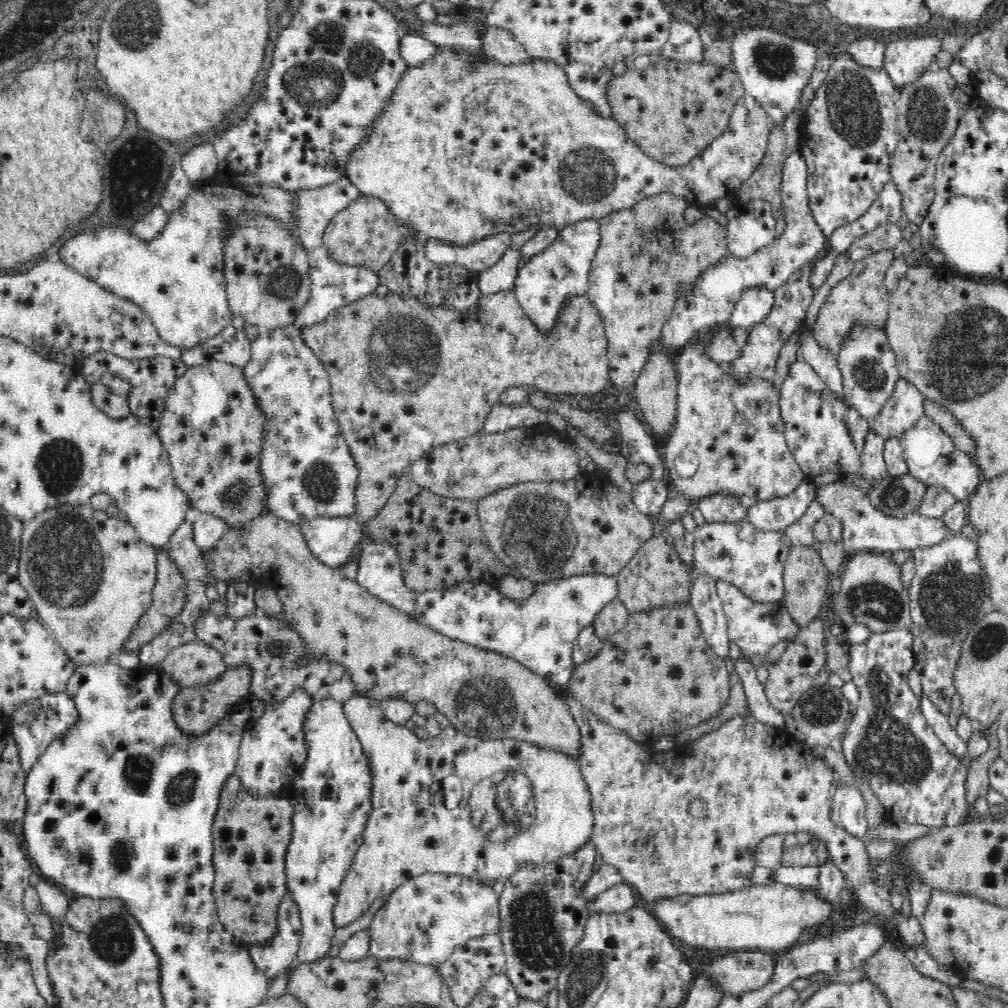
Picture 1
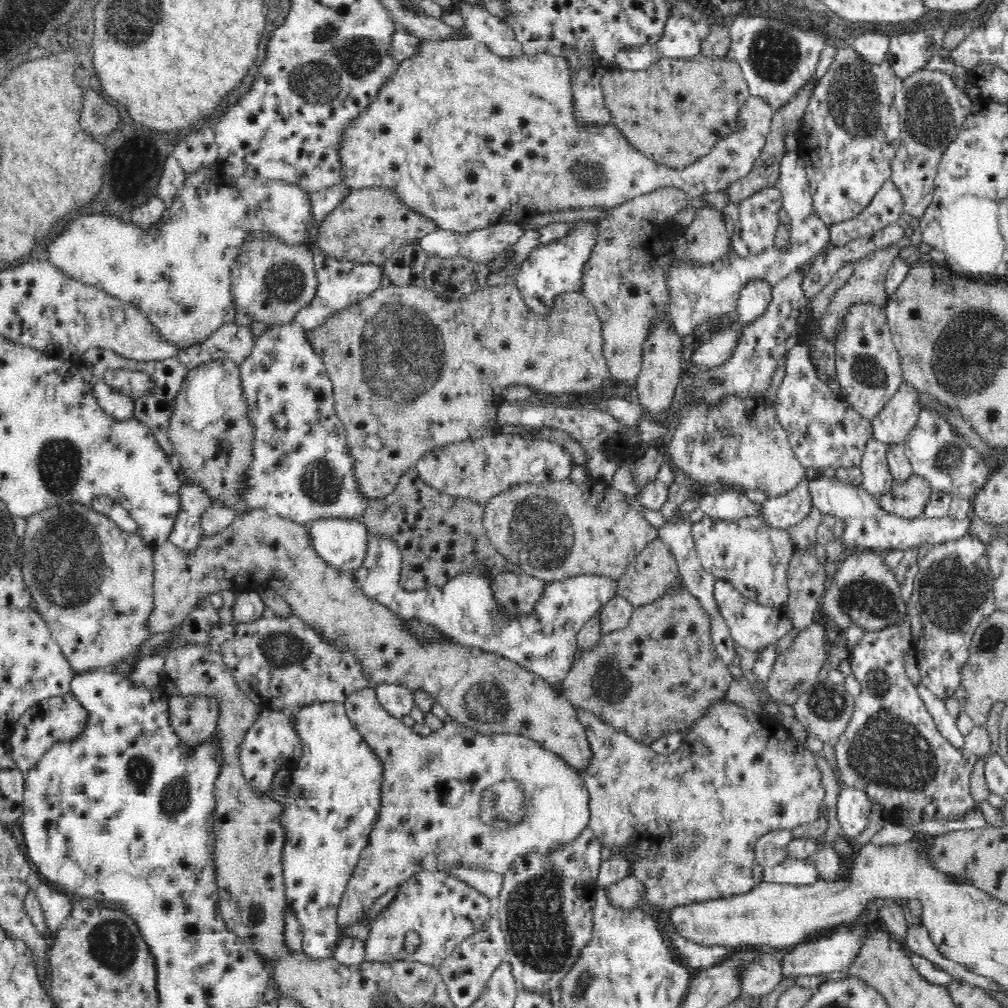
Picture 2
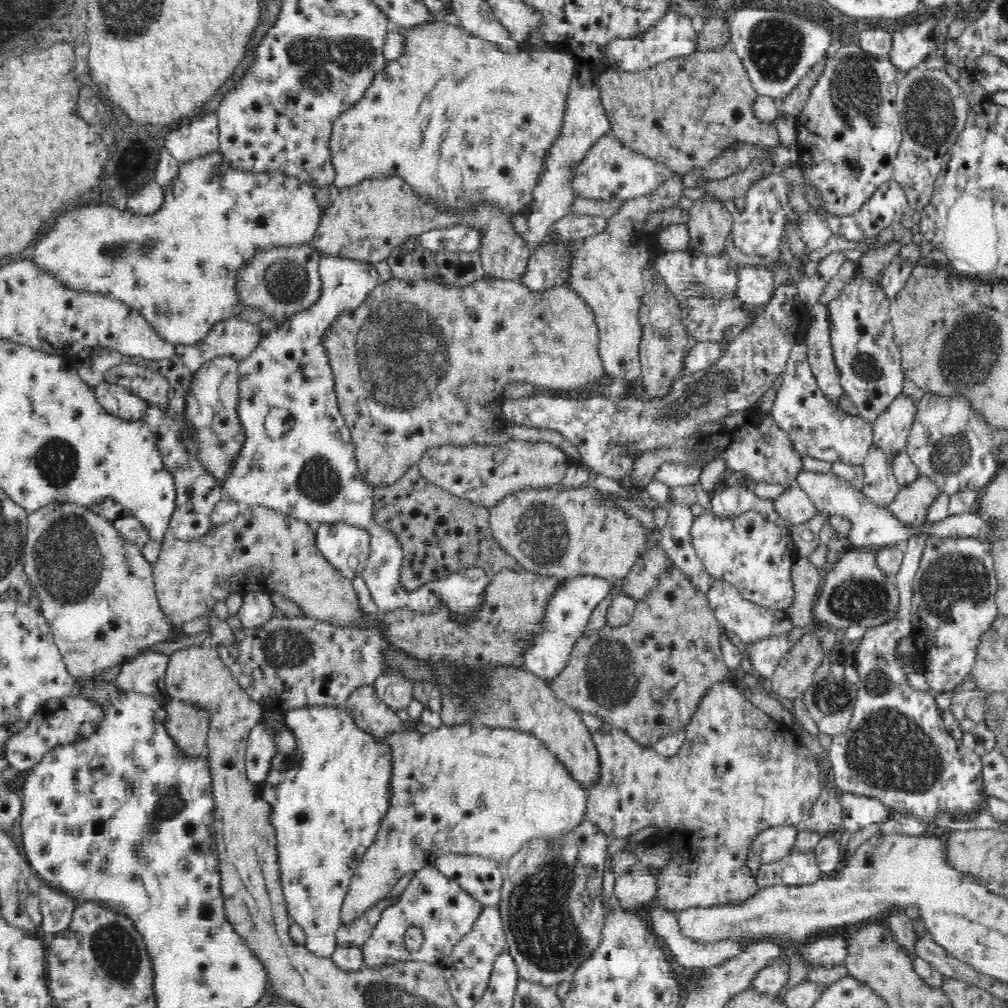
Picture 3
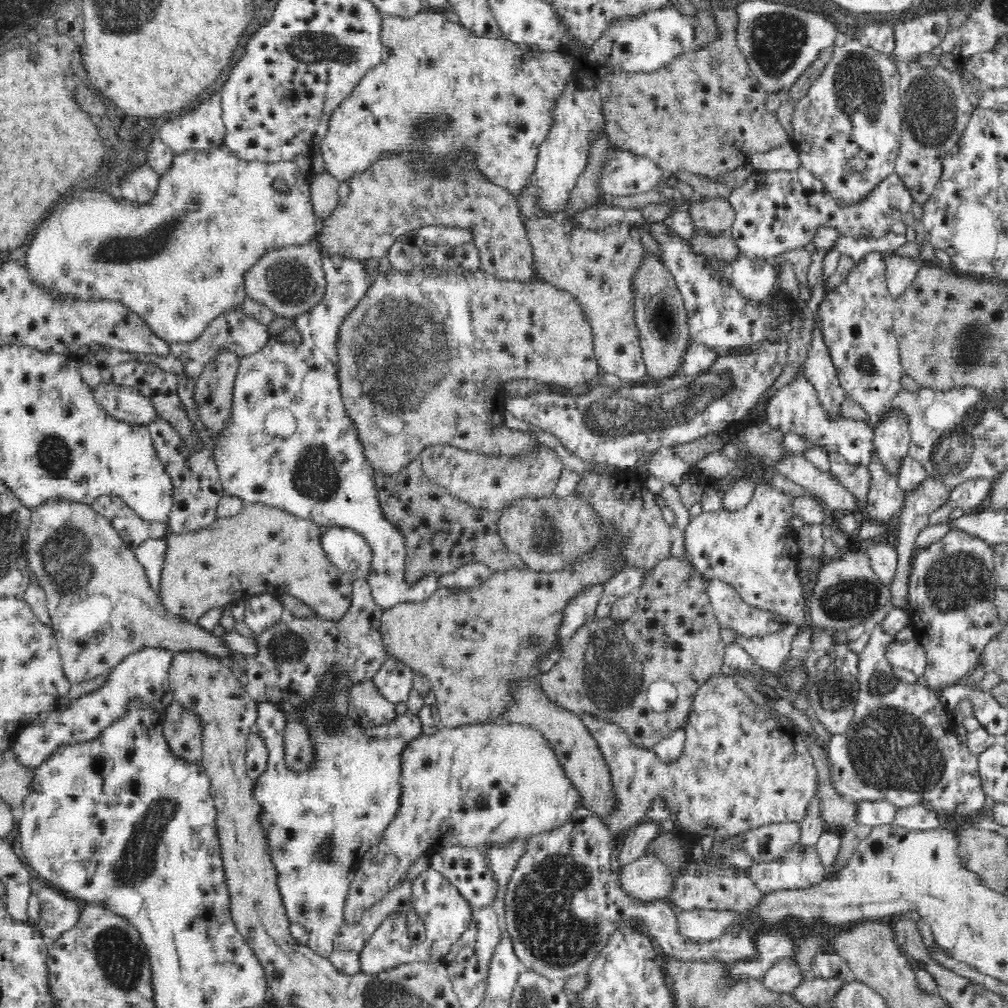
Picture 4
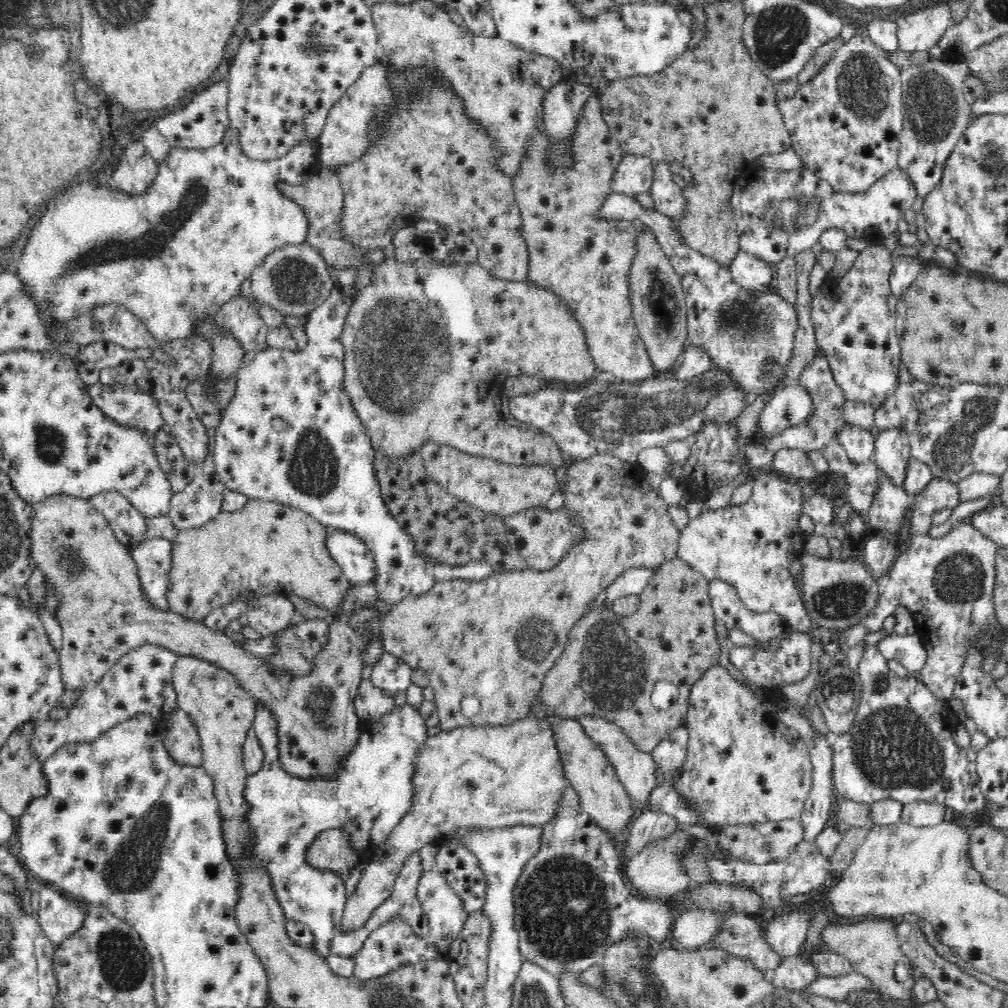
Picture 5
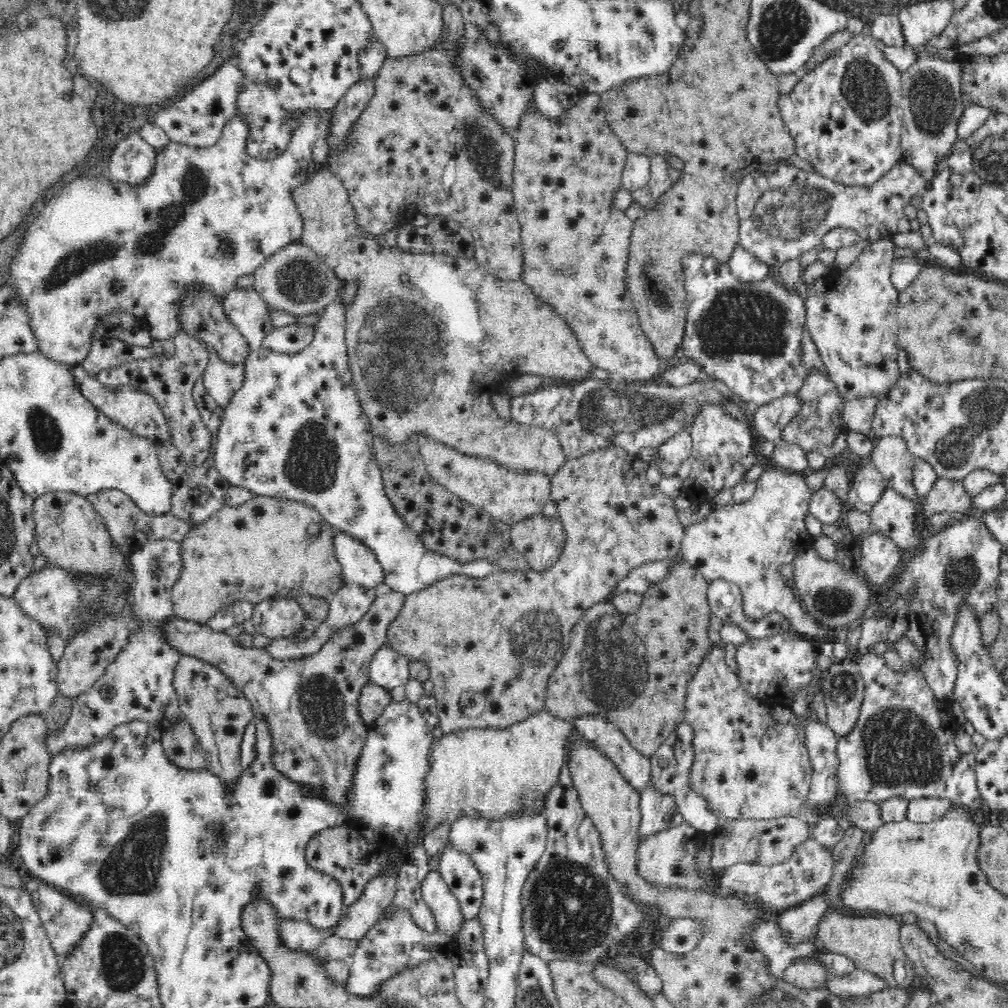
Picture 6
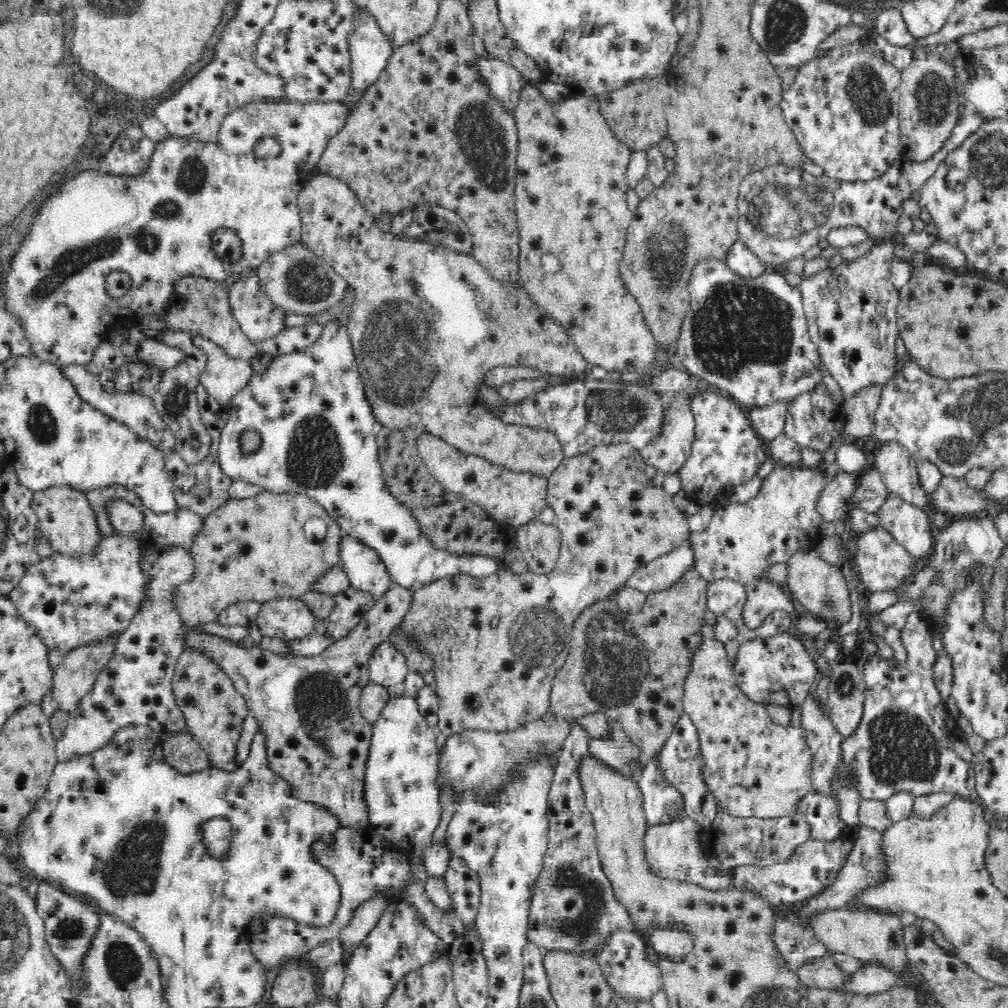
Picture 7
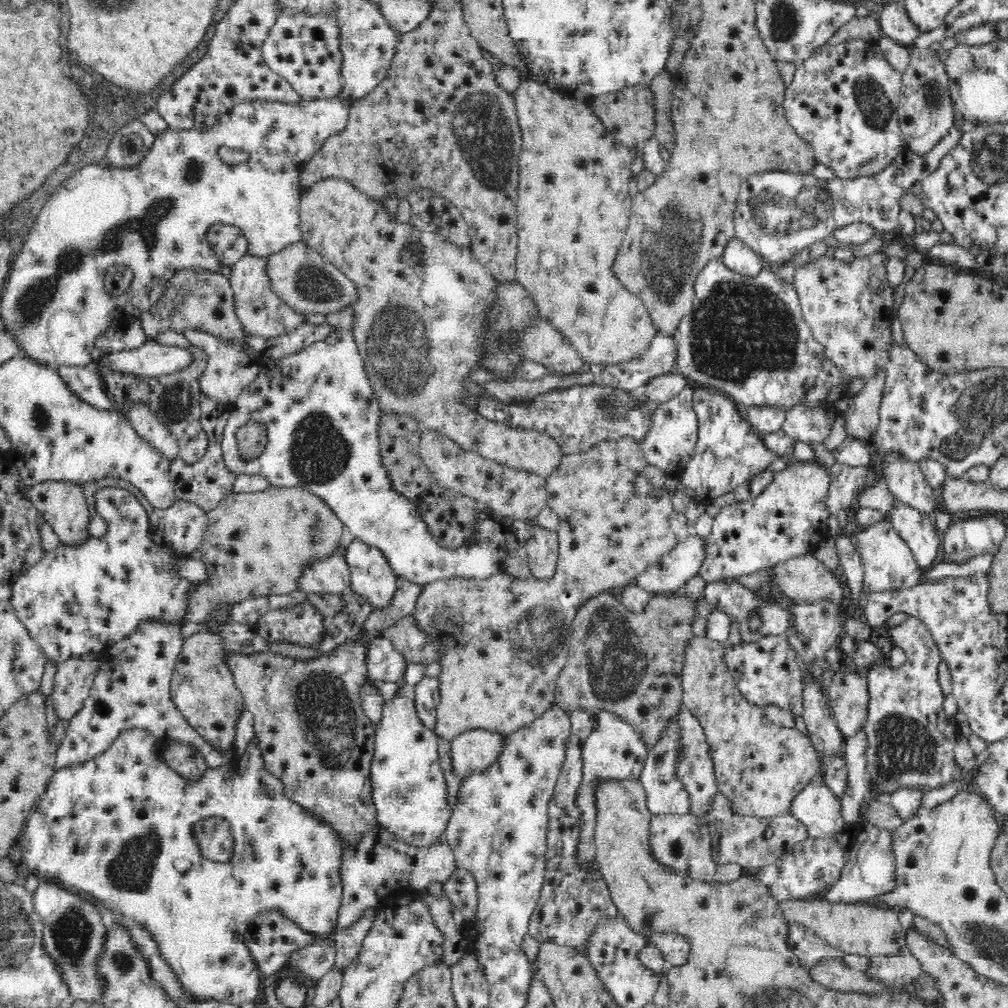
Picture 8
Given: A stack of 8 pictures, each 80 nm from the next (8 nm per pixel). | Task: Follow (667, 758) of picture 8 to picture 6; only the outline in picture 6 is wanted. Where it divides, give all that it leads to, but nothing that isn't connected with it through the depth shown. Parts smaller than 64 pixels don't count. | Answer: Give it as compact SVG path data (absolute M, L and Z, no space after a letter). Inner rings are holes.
M651 778L641 788L640 796L639 805L642 813L640 840L647 834L670 828L677 821L681 821L674 795L662 793L658 787L654 787L654 781Z

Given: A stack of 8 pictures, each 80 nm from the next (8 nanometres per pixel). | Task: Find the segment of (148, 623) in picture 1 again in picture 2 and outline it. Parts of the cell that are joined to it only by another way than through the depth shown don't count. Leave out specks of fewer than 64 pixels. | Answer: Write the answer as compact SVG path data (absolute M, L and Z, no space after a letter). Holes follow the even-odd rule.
M253 508L237 515L234 520L212 536L203 536L189 551L166 541L152 548L154 612L150 624L155 634L172 631L174 627L188 624L192 611L209 600L212 594L240 593L262 588L273 588L290 602L292 614L304 619L304 623L322 631L326 639L340 639L348 643L356 653L365 672L369 672L372 688L378 683L400 683L412 690L426 689L434 700L451 716L451 722L458 722L482 734L516 733L538 741L546 750L557 754L581 777L592 764L592 747L588 742L586 727L580 722L578 711L556 687L542 677L521 668L513 660L498 654L486 652L474 655L464 647L449 644L419 644L401 625L400 617L389 612L381 604L367 598L355 584L352 575L345 574L328 564L312 546L308 526L281 517L263 508Z

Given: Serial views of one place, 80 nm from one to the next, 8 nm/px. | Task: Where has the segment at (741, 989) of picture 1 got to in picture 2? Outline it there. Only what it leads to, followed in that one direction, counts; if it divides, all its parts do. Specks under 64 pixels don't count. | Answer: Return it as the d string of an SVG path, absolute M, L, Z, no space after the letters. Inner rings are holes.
M779 953L758 956L752 966L742 970L742 995L756 998L766 996L783 979L783 961Z

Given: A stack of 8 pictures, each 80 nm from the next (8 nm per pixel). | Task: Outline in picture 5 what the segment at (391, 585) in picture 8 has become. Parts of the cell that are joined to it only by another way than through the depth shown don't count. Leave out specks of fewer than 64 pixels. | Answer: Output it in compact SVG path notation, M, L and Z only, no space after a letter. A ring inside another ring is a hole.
M330 530L326 541L332 558L350 584L373 584L378 576L374 553L362 540L347 531Z

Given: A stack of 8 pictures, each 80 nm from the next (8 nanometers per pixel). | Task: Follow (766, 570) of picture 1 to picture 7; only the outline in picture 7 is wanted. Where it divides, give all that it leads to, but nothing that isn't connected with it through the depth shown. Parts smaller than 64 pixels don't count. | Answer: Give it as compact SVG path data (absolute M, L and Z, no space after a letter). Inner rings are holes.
M778 464L775 469L766 476L758 496L752 498L744 504L731 502L714 510L711 520L706 529L702 532L693 533L691 541L696 553L695 569L703 576L706 581L717 581L720 579L732 579L744 583L750 594L750 602L746 603L743 610L743 619L750 630L756 630L764 624L765 618L776 609L782 609L790 614L794 620L794 631L807 634L814 638L825 626L823 621L807 617L800 617L798 611L794 609L796 604L784 591L779 590L776 583L764 581L762 576L767 568L776 562L787 562L796 552L812 551L816 544L822 540L822 522L824 517L818 511L818 498L822 490L828 484L828 476L815 468L806 466L783 466Z

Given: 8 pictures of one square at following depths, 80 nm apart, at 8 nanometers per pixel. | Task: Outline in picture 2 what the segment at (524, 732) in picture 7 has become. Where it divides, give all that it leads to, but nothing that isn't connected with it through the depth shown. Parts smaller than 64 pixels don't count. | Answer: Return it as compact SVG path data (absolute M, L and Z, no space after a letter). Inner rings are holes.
M372 687L355 690L348 696L344 705L348 718L360 731L364 741L382 757L384 780L382 808L376 826L372 830L368 845L363 847L338 910L337 923L341 928L359 922L364 912L378 898L388 890L404 884L422 869L439 868L440 871L447 871L448 867L454 865L468 865L504 874L509 871L511 862L520 852L540 850L545 853L571 841L589 824L589 792L583 777L538 741L516 733L482 734L458 722L444 722L437 731L421 736L414 733L401 719L390 715L380 704ZM446 780L462 780L466 784L464 798L458 806L448 806L446 800L440 800L439 786ZM504 782L515 782L523 792L524 814L518 822L508 824L514 830L492 826L482 820L482 796L494 786L506 786Z

